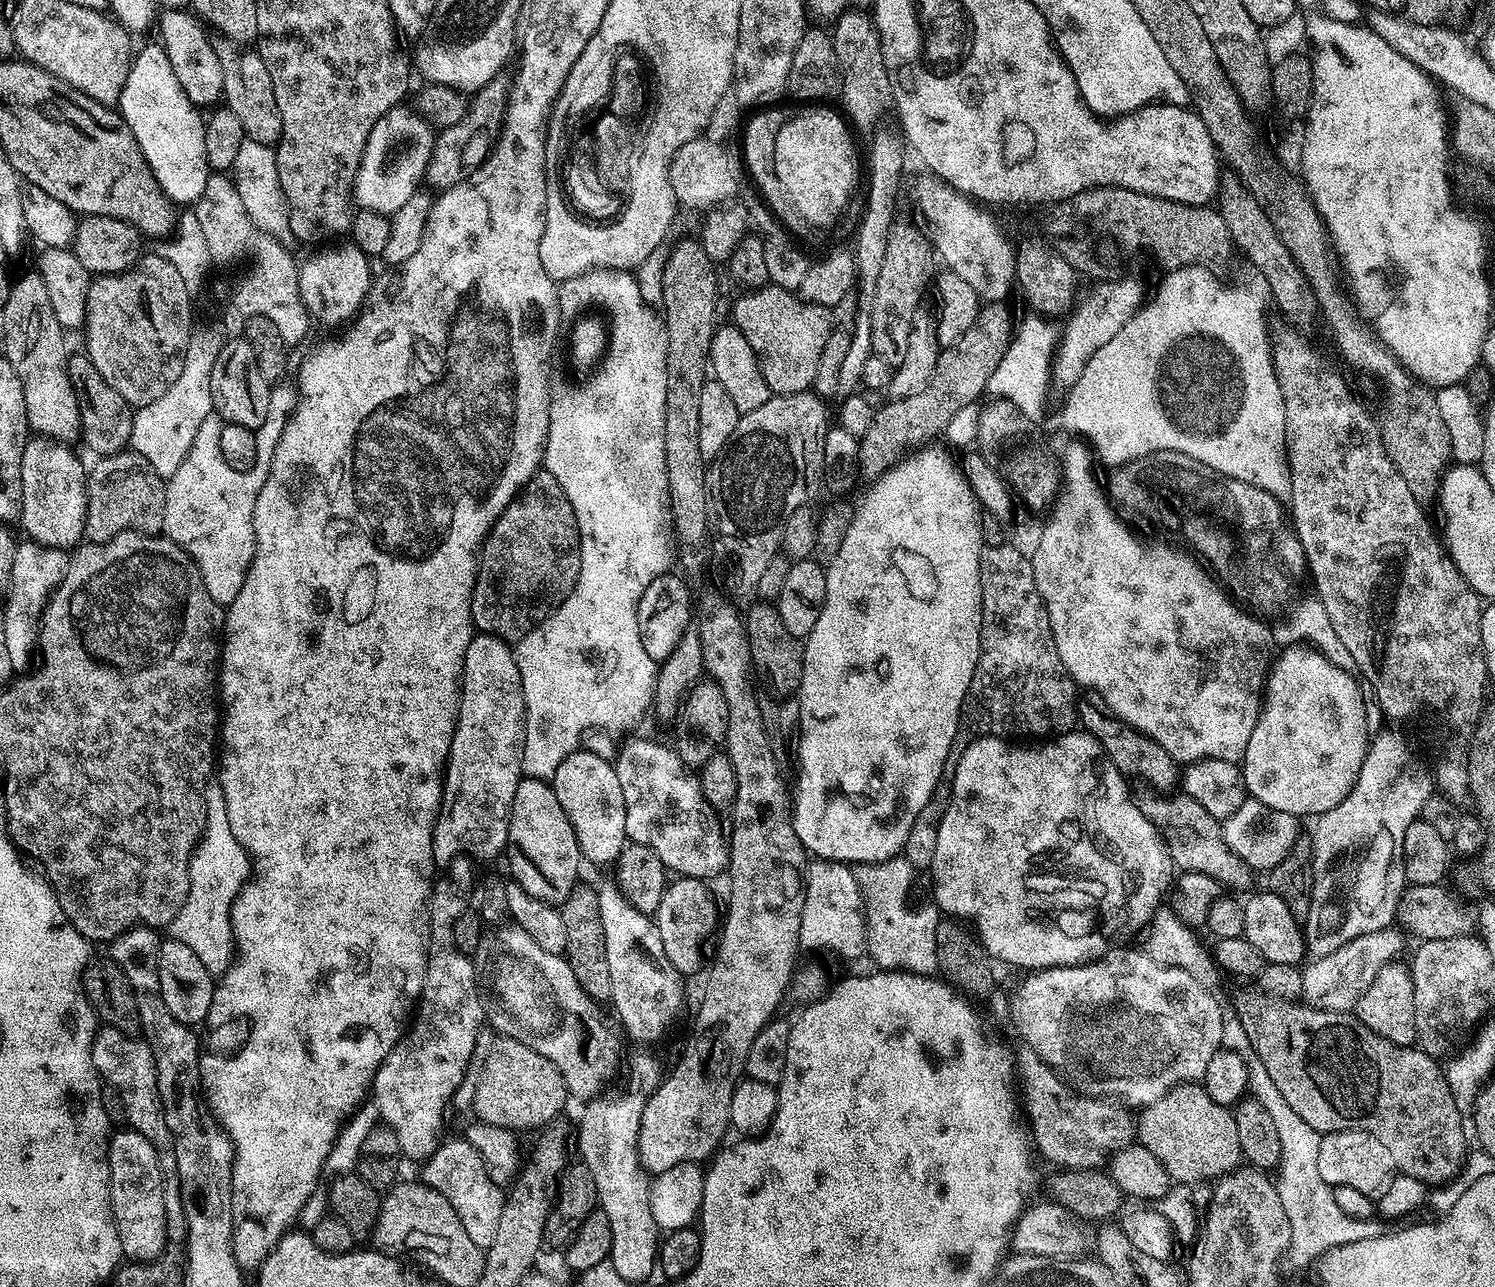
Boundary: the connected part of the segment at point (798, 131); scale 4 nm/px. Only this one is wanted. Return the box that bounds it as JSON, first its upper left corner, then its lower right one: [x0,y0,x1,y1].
[776,107,862,226]

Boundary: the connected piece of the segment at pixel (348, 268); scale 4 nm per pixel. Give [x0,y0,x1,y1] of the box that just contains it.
[297,243,372,324]

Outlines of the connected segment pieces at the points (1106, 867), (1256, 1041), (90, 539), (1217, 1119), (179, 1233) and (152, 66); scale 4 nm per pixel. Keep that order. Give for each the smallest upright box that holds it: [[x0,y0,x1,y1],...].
[[930,730,1174,970],[1232,990,1464,1186],[84,450,166,544],[1138,1083,1241,1185],[92,1027,188,1245],[118,42,210,206]]

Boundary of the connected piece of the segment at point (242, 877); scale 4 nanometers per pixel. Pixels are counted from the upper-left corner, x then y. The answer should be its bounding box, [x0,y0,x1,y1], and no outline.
[170,831,250,974]

